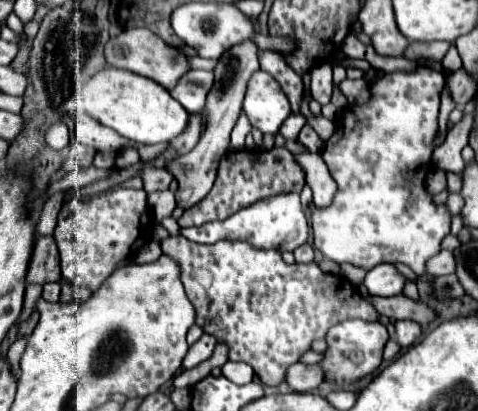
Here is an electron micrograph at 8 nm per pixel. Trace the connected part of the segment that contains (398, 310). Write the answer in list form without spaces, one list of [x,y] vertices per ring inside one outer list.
[[[402,293],[392,297],[364,295],[364,299],[374,305],[380,315],[386,315],[390,319],[412,319],[416,323],[430,323],[434,319],[434,311],[428,305],[422,305],[422,301],[412,301]]]

